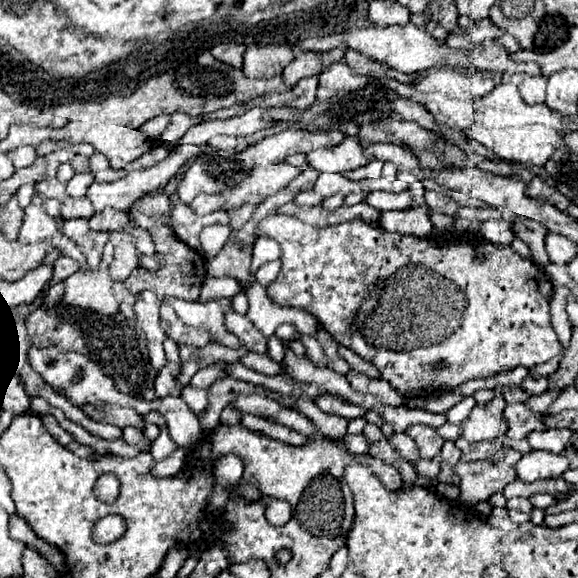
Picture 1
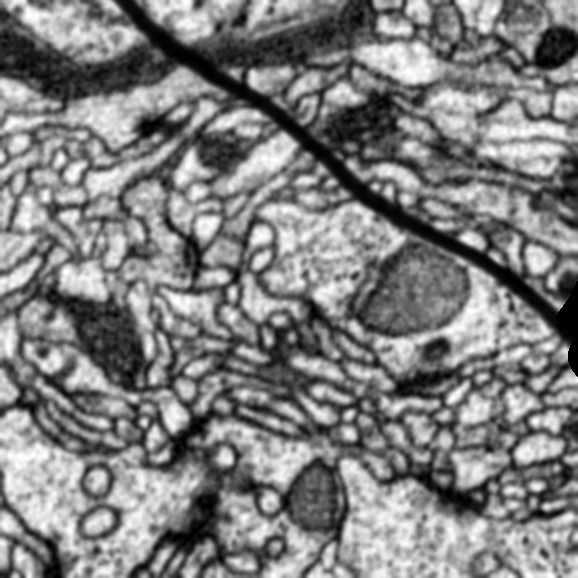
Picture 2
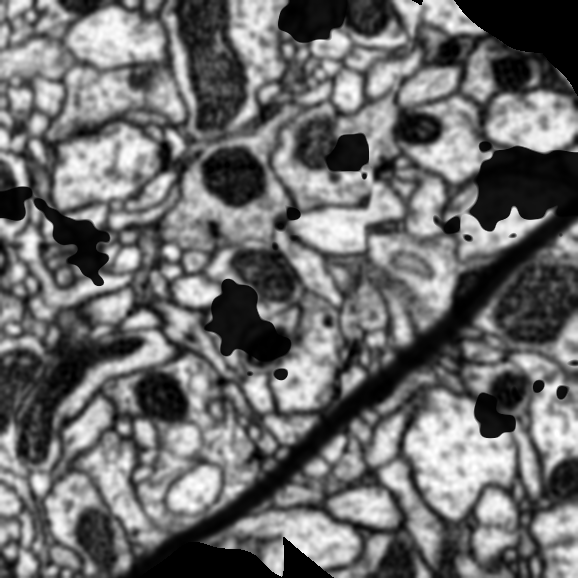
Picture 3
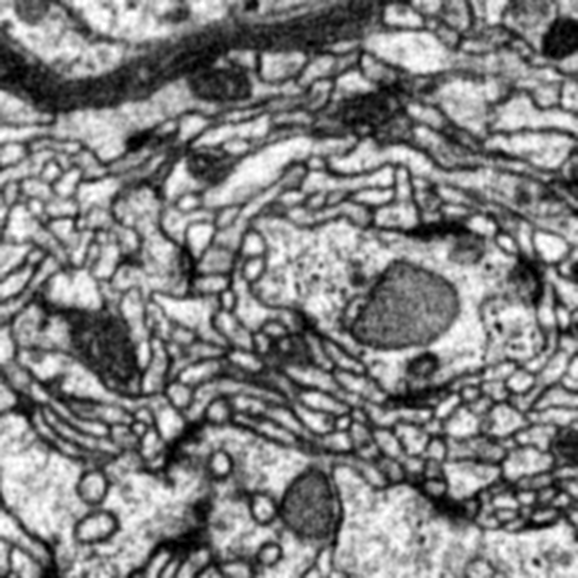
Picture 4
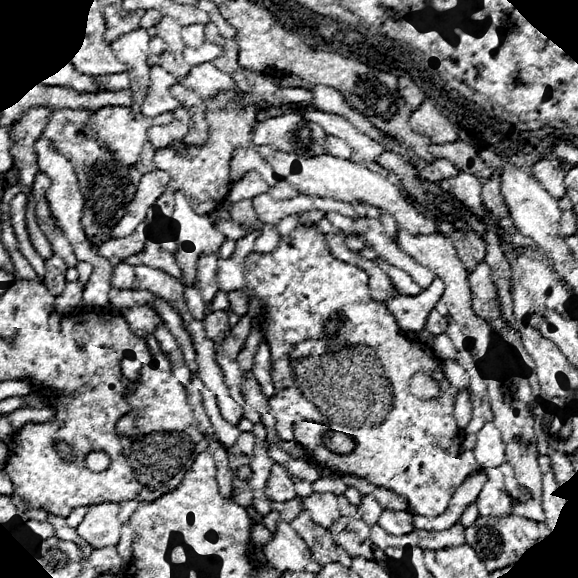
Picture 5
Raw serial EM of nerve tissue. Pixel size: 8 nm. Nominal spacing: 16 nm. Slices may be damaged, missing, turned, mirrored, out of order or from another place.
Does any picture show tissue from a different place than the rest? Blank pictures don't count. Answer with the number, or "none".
3

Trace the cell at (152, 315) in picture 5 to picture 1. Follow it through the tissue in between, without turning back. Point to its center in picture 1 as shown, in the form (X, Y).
(230, 417)

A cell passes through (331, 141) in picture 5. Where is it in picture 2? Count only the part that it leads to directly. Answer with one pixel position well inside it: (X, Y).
(245, 132)

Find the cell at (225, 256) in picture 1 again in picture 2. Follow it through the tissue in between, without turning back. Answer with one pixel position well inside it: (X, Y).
(223, 251)

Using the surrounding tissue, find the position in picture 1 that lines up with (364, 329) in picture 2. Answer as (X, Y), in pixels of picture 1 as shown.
(368, 345)

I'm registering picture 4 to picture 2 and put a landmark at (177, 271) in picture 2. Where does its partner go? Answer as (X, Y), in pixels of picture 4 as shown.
(171, 278)

